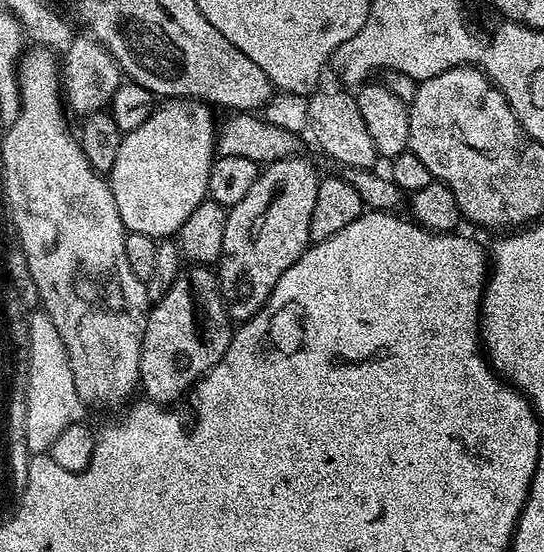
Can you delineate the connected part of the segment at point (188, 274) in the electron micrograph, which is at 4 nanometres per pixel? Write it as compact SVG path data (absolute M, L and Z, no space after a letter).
M186 267L175 278L171 290L164 292L160 300L149 309L149 315L145 318L145 333L139 354L139 370L141 371L139 388L155 404L176 405L173 403L188 388L190 391L198 380L203 379L216 366L219 358L223 358L225 353L223 350L197 350L199 342L195 342L197 338L191 324L193 320L197 322L199 320L205 322L205 320L191 318L191 314L185 314L187 310L201 310L203 300L207 304L209 300L213 302L211 296L221 296L220 288L211 290L211 284L217 284L217 274L212 267Z

